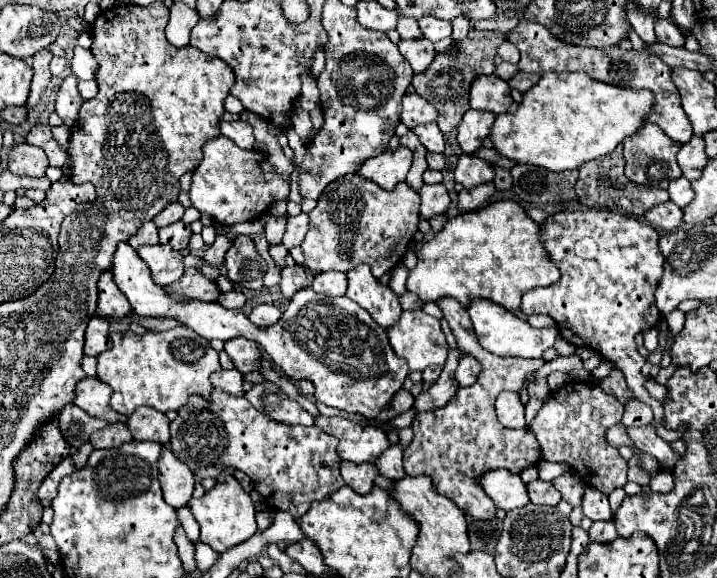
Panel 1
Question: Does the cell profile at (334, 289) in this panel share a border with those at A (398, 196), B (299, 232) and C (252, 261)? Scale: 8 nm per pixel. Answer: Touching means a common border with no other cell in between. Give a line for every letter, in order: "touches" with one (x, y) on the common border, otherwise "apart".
A: touches (334, 270)
B: apart
C: apart

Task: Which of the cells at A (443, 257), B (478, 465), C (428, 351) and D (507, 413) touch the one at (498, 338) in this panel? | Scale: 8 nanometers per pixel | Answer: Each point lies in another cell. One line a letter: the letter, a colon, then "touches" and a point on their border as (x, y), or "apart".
A: touches (493, 303)
B: touches (490, 351)
C: apart
D: apart

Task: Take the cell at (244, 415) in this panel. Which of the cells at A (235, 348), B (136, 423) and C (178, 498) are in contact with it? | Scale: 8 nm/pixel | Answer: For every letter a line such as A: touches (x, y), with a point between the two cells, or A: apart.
A: apart
B: touches (169, 433)
C: touches (183, 463)

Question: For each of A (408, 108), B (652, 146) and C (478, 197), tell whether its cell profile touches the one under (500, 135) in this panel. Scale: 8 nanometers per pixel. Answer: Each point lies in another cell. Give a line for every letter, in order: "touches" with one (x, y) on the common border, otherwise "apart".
A: apart
B: touches (636, 133)
C: apart

